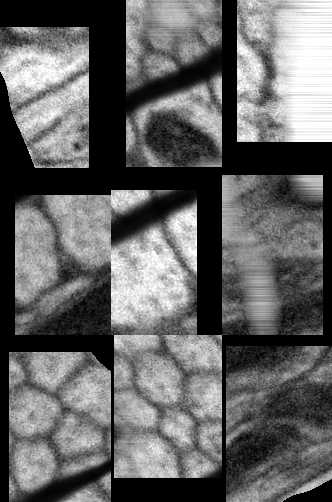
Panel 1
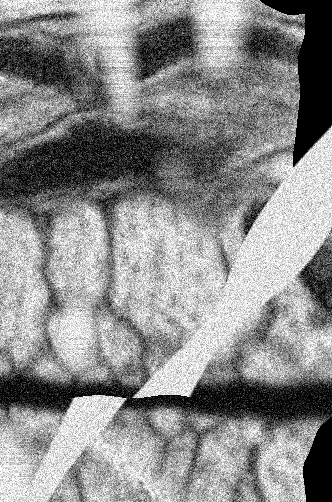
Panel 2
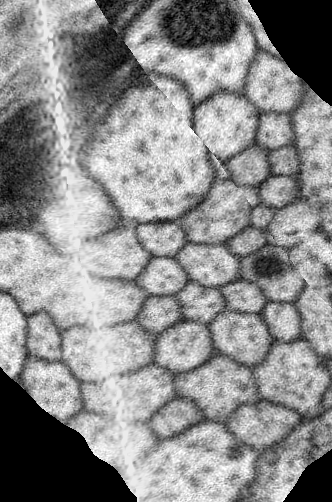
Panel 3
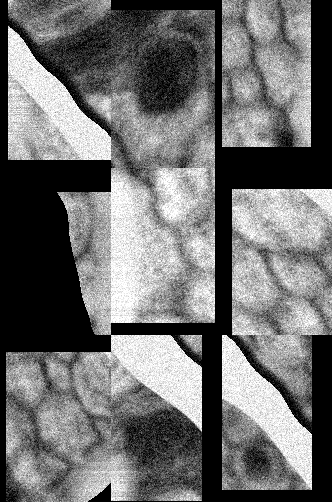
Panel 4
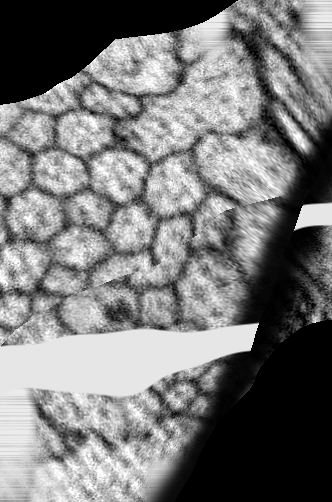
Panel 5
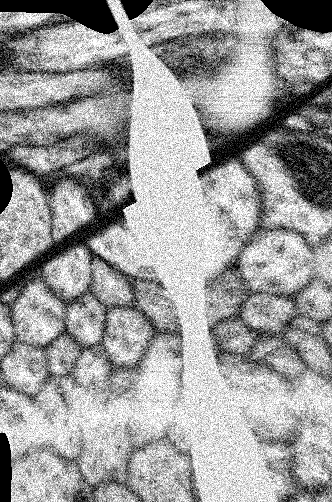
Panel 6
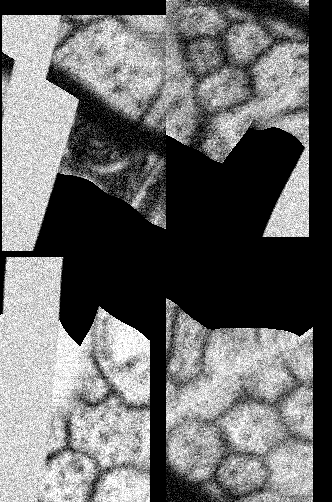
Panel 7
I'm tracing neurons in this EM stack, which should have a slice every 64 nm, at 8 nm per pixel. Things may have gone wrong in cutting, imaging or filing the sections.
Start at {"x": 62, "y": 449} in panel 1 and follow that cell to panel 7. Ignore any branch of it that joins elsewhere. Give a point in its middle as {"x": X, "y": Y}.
{"x": 265, "y": 379}

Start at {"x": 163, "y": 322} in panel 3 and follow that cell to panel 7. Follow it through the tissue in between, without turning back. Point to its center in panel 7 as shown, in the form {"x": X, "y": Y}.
{"x": 242, "y": 474}

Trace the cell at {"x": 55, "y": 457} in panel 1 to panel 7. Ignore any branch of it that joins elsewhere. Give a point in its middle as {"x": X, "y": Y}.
{"x": 250, "y": 429}

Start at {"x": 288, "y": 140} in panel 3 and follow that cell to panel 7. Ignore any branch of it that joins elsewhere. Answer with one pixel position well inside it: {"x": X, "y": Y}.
{"x": 222, "y": 90}

